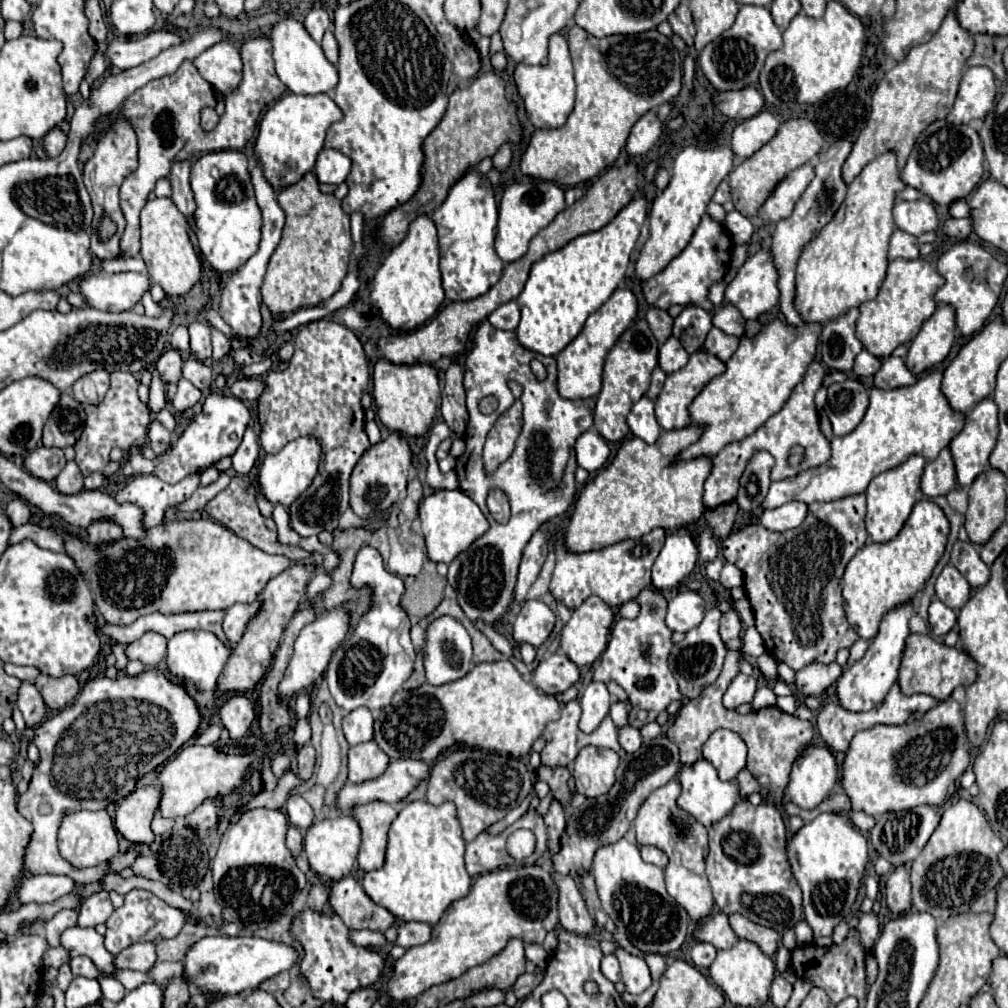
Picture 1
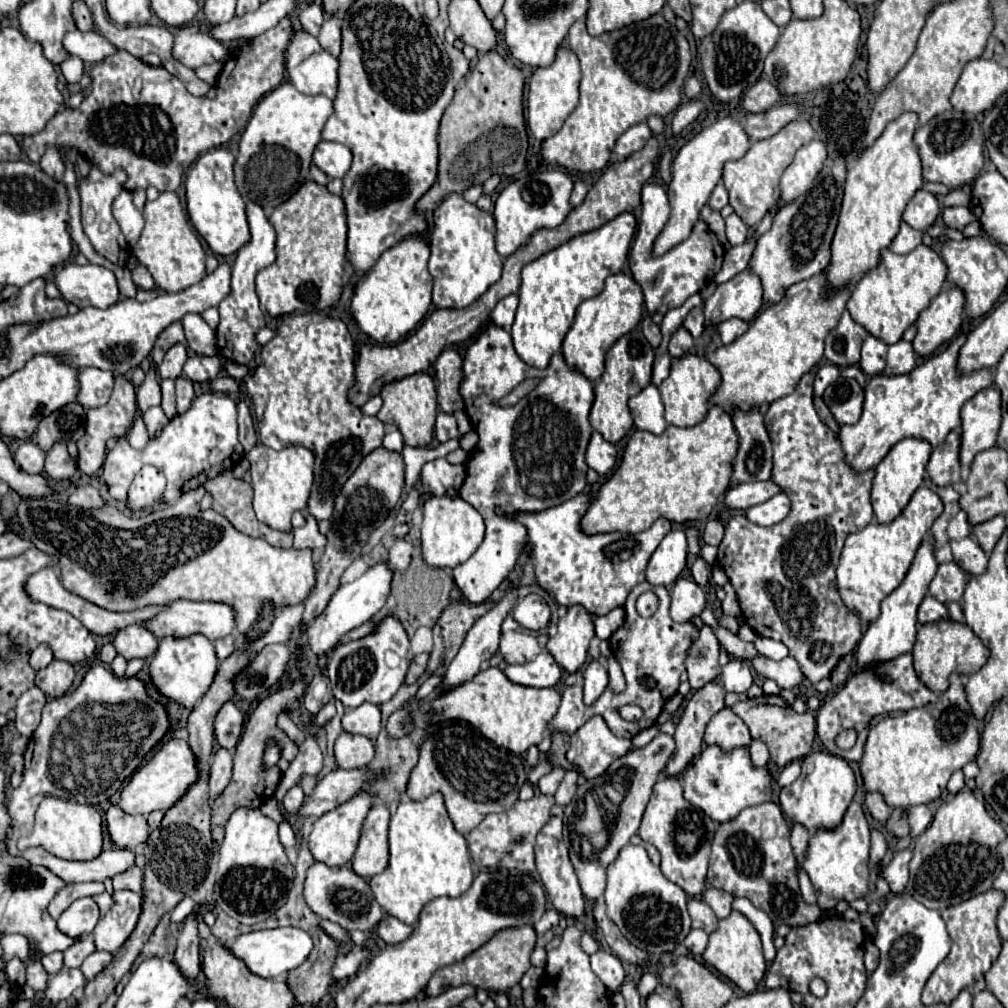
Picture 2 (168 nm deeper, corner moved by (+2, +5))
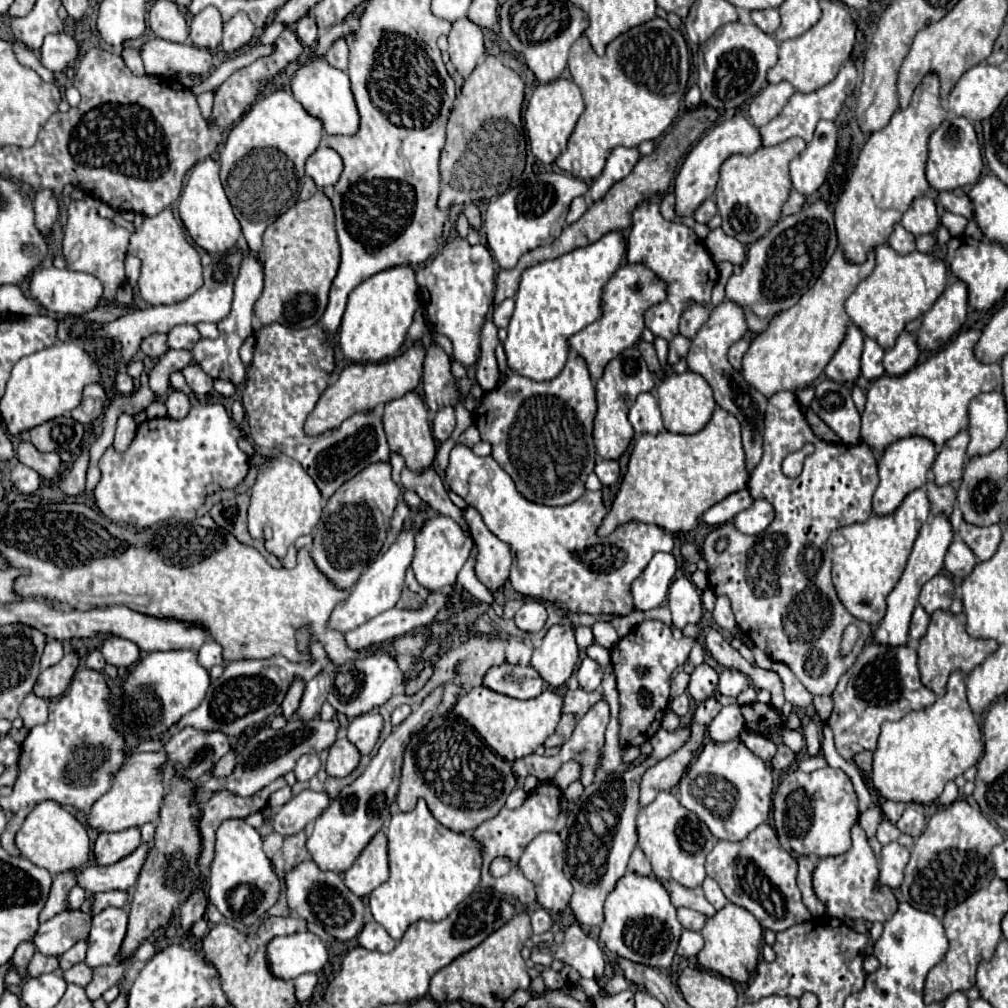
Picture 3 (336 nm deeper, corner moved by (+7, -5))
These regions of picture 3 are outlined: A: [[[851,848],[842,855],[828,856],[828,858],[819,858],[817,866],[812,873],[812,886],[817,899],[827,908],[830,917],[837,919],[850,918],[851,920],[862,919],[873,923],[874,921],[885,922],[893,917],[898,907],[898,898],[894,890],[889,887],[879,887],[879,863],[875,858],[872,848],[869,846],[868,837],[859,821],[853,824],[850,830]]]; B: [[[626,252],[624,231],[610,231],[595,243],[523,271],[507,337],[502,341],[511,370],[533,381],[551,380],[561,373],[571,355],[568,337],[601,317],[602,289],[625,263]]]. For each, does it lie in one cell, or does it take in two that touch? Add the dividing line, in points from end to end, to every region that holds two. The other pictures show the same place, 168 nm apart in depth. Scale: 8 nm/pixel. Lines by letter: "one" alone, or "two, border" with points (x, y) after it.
A: one
B: one

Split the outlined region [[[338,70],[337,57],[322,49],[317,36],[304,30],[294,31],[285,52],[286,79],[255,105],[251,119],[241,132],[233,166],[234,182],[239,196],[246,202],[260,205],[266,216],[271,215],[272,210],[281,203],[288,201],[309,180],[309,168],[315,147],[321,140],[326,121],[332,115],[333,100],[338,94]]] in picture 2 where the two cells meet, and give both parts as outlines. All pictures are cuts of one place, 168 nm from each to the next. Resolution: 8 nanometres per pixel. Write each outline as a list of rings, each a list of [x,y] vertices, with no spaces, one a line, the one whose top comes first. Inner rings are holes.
[[[304,30],[294,31],[285,52],[286,79],[296,86],[298,91],[306,95],[325,95],[330,100],[335,100],[338,94],[337,57],[330,55],[322,49],[317,36],[312,36]]]
[[[288,79],[261,98],[255,105],[246,128],[241,132],[238,154],[235,155],[234,182],[239,196],[246,202],[260,205],[266,216],[269,216],[274,208],[279,207],[281,203],[285,203],[294,193],[297,193],[302,184],[309,180],[309,168],[315,147],[321,140],[322,131],[332,112],[333,100],[321,94],[301,93]]]

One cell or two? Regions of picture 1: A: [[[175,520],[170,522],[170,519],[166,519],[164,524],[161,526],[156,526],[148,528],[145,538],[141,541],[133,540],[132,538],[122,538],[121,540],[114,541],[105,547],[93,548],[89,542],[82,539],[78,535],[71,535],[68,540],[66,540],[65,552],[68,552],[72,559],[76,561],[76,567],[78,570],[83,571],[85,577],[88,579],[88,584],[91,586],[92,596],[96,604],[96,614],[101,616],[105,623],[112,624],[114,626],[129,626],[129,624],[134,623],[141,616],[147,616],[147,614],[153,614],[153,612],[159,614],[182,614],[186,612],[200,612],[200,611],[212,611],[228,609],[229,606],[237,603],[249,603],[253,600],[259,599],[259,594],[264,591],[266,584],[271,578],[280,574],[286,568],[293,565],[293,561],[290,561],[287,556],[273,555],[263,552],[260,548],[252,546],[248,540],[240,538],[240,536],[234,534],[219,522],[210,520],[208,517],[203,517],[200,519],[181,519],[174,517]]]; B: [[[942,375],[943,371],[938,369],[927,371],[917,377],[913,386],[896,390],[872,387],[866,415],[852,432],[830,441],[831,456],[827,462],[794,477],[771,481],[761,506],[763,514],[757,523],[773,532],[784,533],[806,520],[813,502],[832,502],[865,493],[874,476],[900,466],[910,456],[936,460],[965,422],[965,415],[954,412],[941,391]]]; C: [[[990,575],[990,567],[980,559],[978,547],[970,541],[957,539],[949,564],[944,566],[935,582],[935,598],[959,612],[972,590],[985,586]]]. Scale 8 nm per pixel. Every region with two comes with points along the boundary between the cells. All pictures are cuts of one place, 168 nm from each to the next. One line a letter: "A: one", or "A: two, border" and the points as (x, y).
A: one
B: two, border (808, 505), (804, 501), (792, 500), (777, 507), (764, 509)
C: two, border (949, 564), (959, 572), (972, 589)

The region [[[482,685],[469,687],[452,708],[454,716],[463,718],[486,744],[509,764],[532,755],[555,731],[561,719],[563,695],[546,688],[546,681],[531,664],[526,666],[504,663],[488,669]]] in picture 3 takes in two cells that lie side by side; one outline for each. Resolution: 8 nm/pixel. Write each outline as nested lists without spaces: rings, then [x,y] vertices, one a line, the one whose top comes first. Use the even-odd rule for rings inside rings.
[[[504,663],[491,667],[482,683],[490,690],[497,691],[497,694],[522,700],[538,697],[547,687],[546,681],[531,664],[521,666]]]
[[[479,685],[469,687],[469,691],[459,697],[451,713],[463,718],[494,752],[512,764],[516,759],[532,755],[555,731],[563,708],[563,695],[555,693],[559,692],[545,688],[538,697],[522,700],[497,694],[497,691]]]

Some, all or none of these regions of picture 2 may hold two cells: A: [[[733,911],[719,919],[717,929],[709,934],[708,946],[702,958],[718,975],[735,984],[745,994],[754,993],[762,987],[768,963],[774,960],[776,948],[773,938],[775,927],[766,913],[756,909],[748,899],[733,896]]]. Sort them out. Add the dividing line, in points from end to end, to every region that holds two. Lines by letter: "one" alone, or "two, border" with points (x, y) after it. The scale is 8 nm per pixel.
A: two, border (733, 910), (739, 910), (758, 932), (762, 944), (763, 957), (768, 962)

